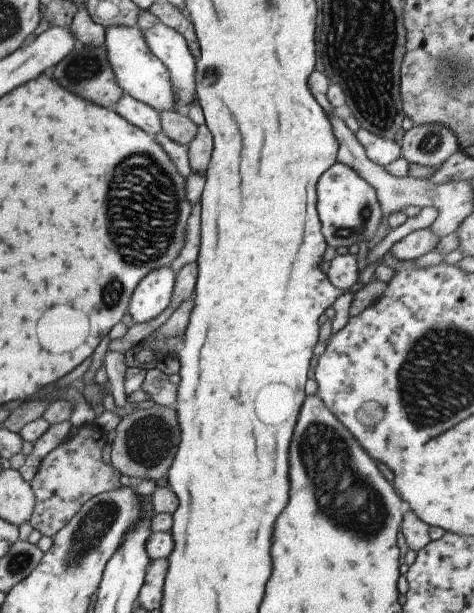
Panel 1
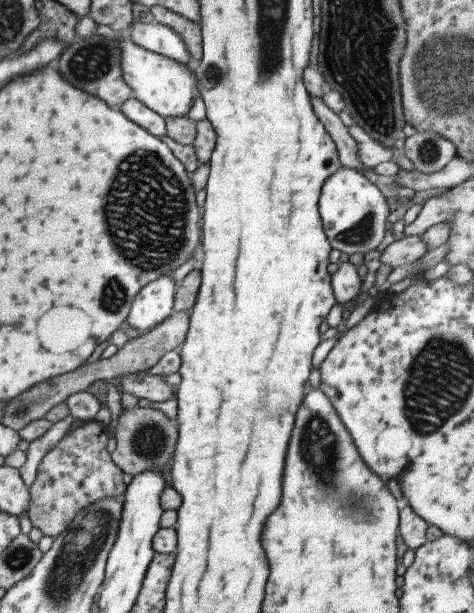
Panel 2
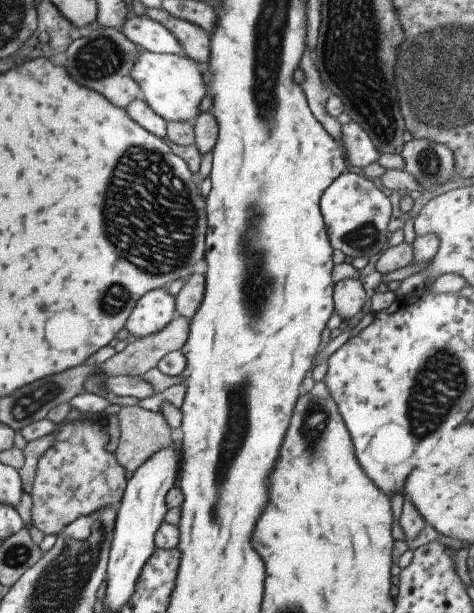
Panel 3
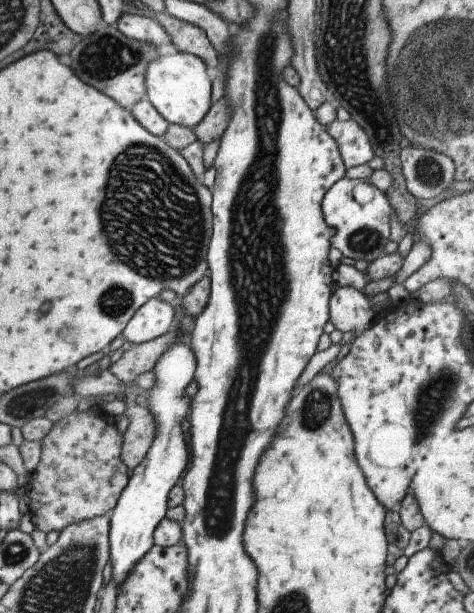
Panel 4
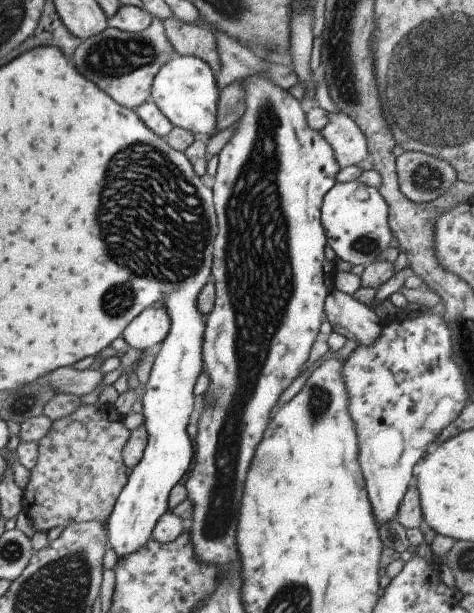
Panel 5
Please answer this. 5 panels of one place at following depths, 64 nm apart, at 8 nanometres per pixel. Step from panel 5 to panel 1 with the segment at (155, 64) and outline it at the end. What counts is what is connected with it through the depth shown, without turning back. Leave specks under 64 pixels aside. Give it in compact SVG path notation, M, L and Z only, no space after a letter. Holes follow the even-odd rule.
M78 43L76 48L59 62L58 67L52 72L52 76L53 80L57 84L61 84L61 88L65 88L67 92L83 98L85 102L93 102L93 104L99 104L112 111L117 100L123 96L123 90L117 86L117 80L107 62L107 52L103 45L98 49L89 50Z

